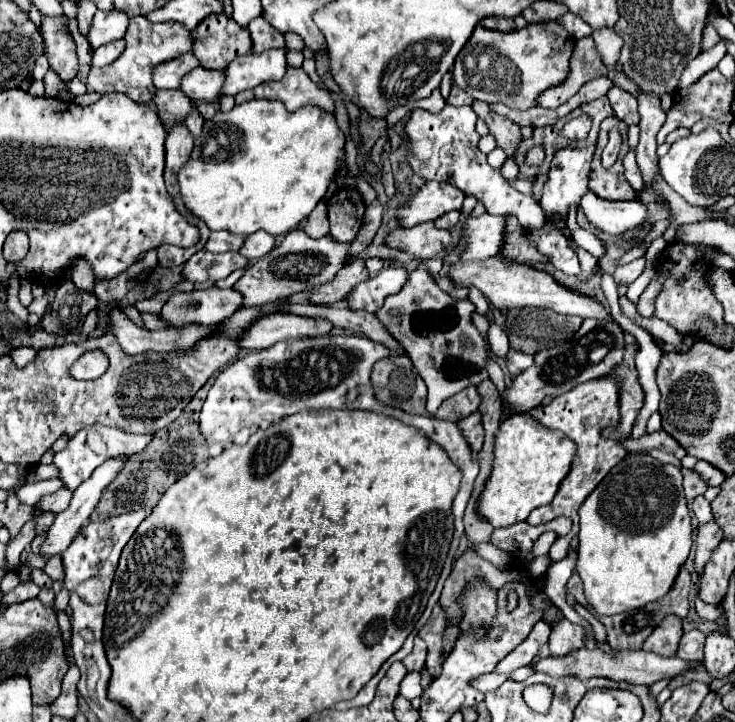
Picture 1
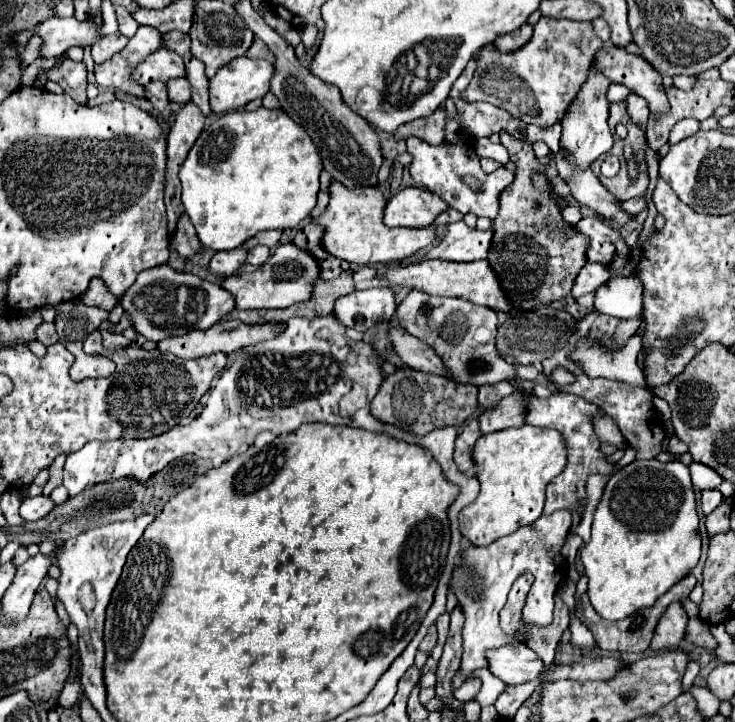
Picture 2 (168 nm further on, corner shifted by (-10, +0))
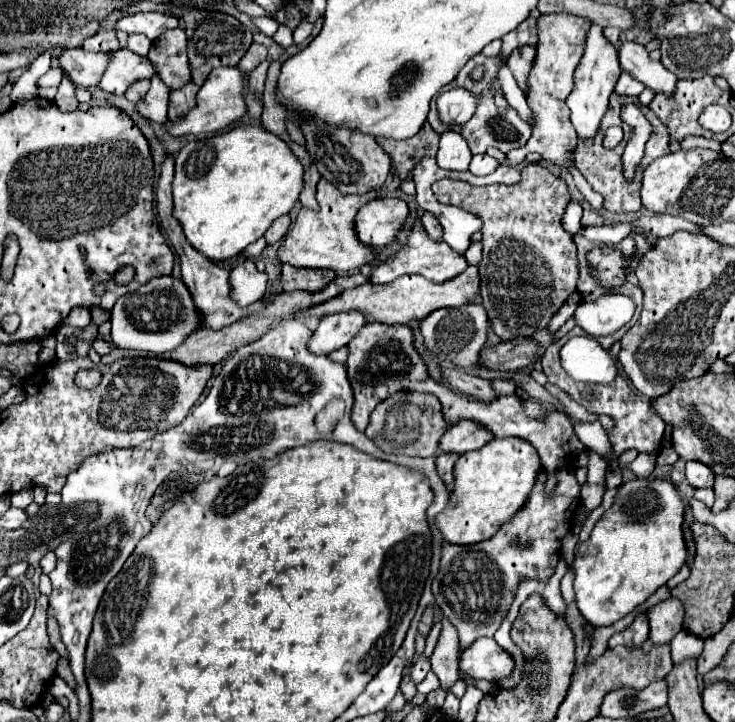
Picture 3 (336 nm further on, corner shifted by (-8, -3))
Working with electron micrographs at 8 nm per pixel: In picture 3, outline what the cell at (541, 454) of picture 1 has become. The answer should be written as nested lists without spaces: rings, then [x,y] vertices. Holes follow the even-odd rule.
[[[518,437],[492,439],[482,449],[458,457],[454,463],[454,487],[450,491],[450,503],[434,521],[442,537],[448,543],[458,545],[486,541],[526,503],[526,497],[530,495],[540,471],[542,463],[536,449]]]

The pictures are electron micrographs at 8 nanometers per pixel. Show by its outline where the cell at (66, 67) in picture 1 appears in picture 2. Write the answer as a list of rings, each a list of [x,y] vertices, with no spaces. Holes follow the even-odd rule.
[[[64,60],[54,68],[54,74],[48,74],[48,80],[58,82],[68,96],[72,96],[78,104],[86,104],[86,86],[88,86],[88,70],[84,62]]]

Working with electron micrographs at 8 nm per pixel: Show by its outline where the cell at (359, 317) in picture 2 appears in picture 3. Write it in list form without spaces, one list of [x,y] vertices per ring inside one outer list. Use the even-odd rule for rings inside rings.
[[[336,313],[324,317],[306,347],[314,355],[330,355],[332,351],[348,345],[364,323],[366,319],[362,313]]]

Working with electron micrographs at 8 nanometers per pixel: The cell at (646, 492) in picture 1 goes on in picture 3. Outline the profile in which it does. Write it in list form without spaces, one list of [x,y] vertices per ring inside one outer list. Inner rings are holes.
[[[636,479],[620,487],[614,505],[592,529],[584,551],[576,553],[570,563],[574,571],[576,605],[590,625],[612,625],[678,573],[688,557],[682,537],[682,519],[684,501],[674,483]]]

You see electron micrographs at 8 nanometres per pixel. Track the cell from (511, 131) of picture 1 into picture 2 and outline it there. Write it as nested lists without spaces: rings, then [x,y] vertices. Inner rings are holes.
[[[506,130],[500,132],[500,142],[516,164],[516,180],[500,196],[500,214],[492,222],[494,240],[488,262],[500,274],[500,282],[504,282],[516,310],[536,310],[552,300],[564,298],[572,290],[574,278],[586,262],[588,238],[562,220],[560,208],[550,192],[540,192],[532,186],[530,174],[534,170],[544,172],[544,166],[534,156],[532,144],[514,138]]]

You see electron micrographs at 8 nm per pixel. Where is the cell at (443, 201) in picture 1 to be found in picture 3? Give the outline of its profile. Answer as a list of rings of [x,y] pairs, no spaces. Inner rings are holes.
[[[382,197],[372,199],[360,207],[354,217],[354,231],[358,241],[380,249],[390,245],[402,231],[408,217],[408,205],[402,199]]]

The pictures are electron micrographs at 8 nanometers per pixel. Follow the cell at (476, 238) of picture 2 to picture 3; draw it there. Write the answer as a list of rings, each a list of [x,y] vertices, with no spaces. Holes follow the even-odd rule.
[[[416,221],[410,227],[410,235],[402,243],[402,247],[392,257],[378,261],[378,265],[376,263],[372,265],[370,283],[388,283],[388,281],[394,281],[394,279],[398,279],[402,275],[410,275],[410,273],[418,273],[432,283],[444,283],[444,281],[454,279],[456,275],[460,275],[466,267],[468,267],[468,261],[464,257],[458,257],[458,253],[454,253],[446,243],[430,241],[426,231],[422,229],[420,221]]]

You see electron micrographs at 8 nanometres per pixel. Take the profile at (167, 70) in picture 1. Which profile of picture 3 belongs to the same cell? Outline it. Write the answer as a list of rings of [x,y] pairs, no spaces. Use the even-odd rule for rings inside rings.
[[[118,49],[110,53],[110,63],[102,75],[102,79],[98,81],[98,87],[106,93],[112,95],[122,95],[130,83],[138,81],[138,77],[146,77],[152,79],[156,77],[154,67],[150,67],[148,59],[128,51],[128,49]]]

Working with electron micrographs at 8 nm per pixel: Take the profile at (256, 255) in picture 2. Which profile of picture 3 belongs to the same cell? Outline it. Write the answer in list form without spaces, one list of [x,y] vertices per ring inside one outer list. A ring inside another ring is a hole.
[[[250,259],[242,261],[230,271],[230,299],[240,307],[248,307],[250,303],[262,299],[266,287],[268,275],[260,273]]]

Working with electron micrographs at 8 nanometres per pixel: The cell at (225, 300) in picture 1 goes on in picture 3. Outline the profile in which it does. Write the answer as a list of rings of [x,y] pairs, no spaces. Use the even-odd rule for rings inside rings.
[[[158,277],[132,293],[126,293],[112,307],[110,341],[118,349],[146,351],[162,355],[182,343],[182,337],[198,329],[198,313],[194,313],[192,297],[186,285],[174,277]]]

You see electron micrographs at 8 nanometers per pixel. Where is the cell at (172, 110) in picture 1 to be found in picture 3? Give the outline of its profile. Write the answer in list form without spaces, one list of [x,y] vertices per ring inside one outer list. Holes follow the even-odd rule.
[[[148,79],[134,81],[134,83],[126,89],[124,97],[126,97],[128,101],[132,101],[132,103],[138,103],[138,101],[142,99],[142,93],[146,93],[146,89],[150,89],[150,81],[148,81]]]

